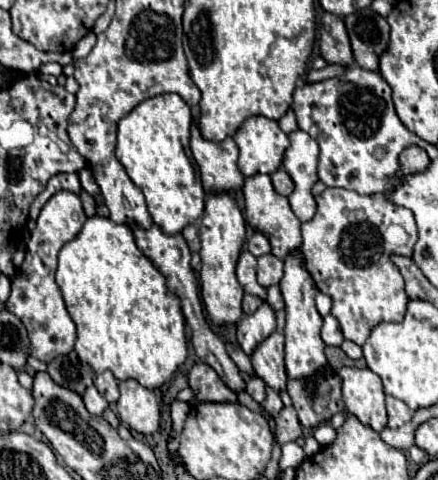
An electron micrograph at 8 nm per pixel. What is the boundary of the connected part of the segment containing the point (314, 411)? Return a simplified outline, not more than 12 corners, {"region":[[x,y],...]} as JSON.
{"region":[[325,346],[327,366],[289,380],[301,426],[315,428],[345,410],[343,366],[367,368],[341,348]]}

